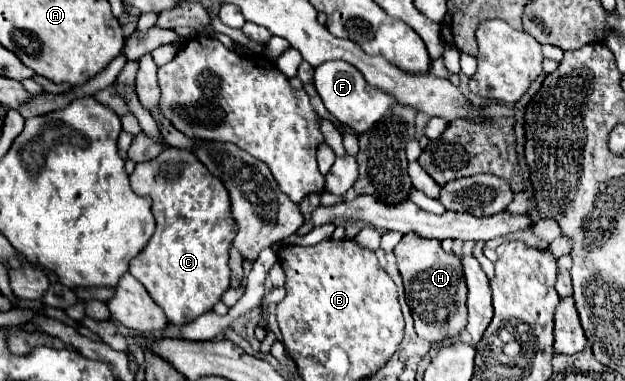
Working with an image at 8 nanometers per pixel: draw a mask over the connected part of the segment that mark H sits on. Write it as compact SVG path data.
M414 232L402 236L394 254L404 278L406 302L412 310L416 334L428 342L440 342L460 334L466 326L466 282L460 258L452 252L444 252L438 240L426 240Z

